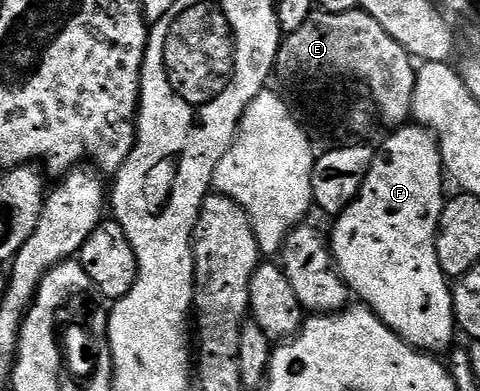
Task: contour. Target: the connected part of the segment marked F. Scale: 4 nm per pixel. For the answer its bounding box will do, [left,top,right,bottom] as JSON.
[330,125,458,353]

